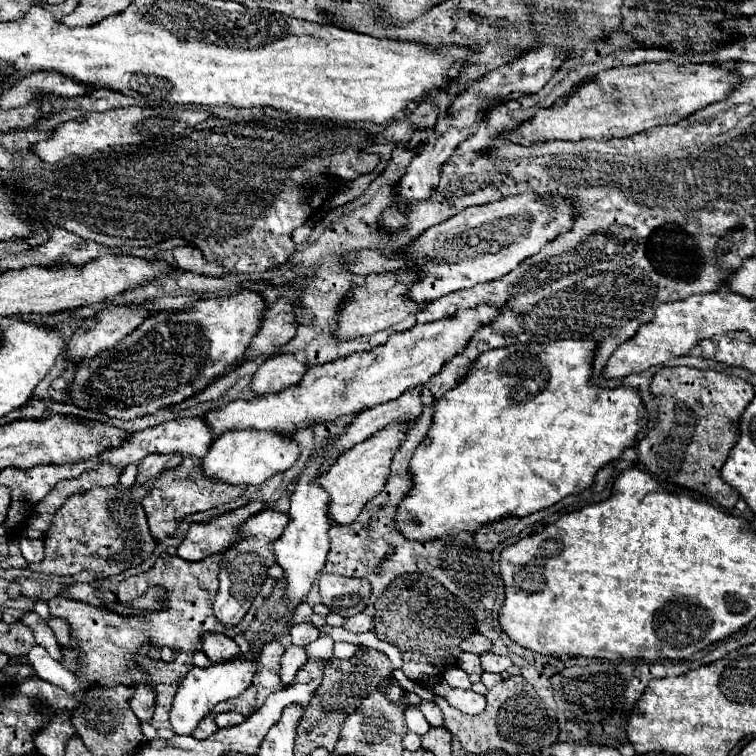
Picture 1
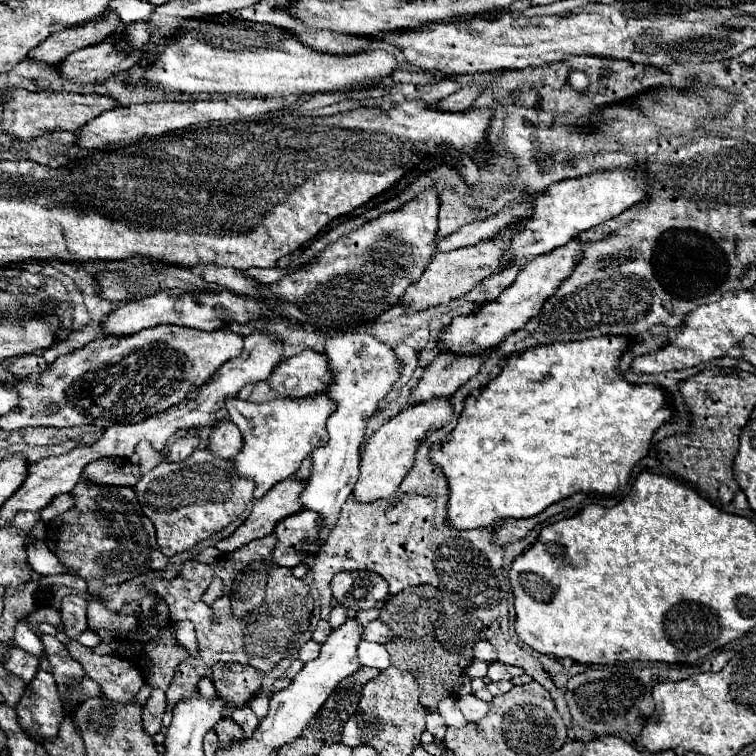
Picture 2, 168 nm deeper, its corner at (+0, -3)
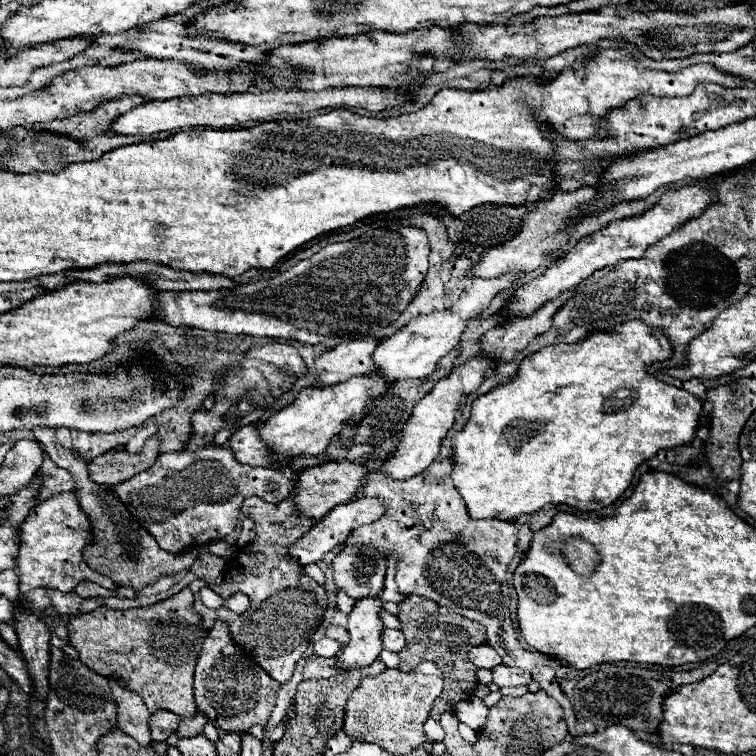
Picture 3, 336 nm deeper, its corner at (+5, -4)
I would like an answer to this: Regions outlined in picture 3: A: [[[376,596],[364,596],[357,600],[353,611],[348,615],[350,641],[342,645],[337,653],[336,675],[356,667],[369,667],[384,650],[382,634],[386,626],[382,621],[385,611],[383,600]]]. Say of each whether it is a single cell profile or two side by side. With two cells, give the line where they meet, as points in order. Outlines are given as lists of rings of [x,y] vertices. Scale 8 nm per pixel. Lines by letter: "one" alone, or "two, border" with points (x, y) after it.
A: one

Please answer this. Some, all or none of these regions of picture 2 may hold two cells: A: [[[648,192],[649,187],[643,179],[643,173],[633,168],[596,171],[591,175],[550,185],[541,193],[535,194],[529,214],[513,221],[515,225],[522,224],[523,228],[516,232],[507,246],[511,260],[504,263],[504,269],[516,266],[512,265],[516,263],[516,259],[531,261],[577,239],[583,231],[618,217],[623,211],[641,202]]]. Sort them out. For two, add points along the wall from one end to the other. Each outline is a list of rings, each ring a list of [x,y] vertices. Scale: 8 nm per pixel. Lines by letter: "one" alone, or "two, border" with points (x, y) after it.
A: one

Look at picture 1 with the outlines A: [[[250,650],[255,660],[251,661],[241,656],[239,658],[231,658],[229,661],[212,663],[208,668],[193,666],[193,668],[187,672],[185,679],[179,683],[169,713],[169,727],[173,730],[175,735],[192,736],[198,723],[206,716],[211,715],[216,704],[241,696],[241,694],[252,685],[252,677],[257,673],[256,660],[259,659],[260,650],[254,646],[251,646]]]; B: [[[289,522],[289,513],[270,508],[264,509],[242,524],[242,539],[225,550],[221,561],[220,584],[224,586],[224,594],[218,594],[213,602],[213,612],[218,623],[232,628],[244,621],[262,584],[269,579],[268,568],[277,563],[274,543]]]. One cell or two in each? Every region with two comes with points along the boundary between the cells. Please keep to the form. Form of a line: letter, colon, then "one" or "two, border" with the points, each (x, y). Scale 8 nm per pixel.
A: one
B: one

